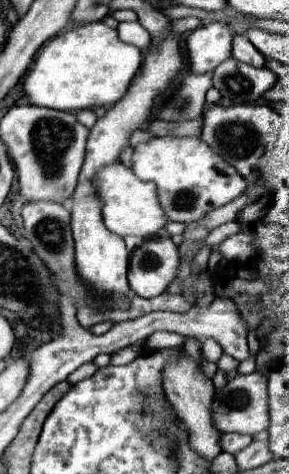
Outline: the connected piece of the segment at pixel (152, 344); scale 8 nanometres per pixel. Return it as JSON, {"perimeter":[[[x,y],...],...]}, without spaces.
{"perimeter":[[[161,331],[161,333],[153,333],[147,341],[145,341],[145,347],[147,349],[163,349],[163,347],[181,347],[183,345],[183,337],[177,335],[177,333],[167,333],[167,331]]]}

